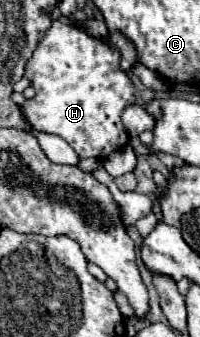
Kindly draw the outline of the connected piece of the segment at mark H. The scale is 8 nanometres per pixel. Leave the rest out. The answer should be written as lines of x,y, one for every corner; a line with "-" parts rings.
53,20
45,36
39,40
37,50
25,64
25,78
29,78
37,92
35,98
25,100
23,104
33,128
61,136
79,154
79,158
93,156
97,160
105,160
117,148
123,148
129,142
129,134
121,122
121,112
135,102
135,86
131,78
119,68
119,60
121,54
107,46
105,40
89,36
81,26

